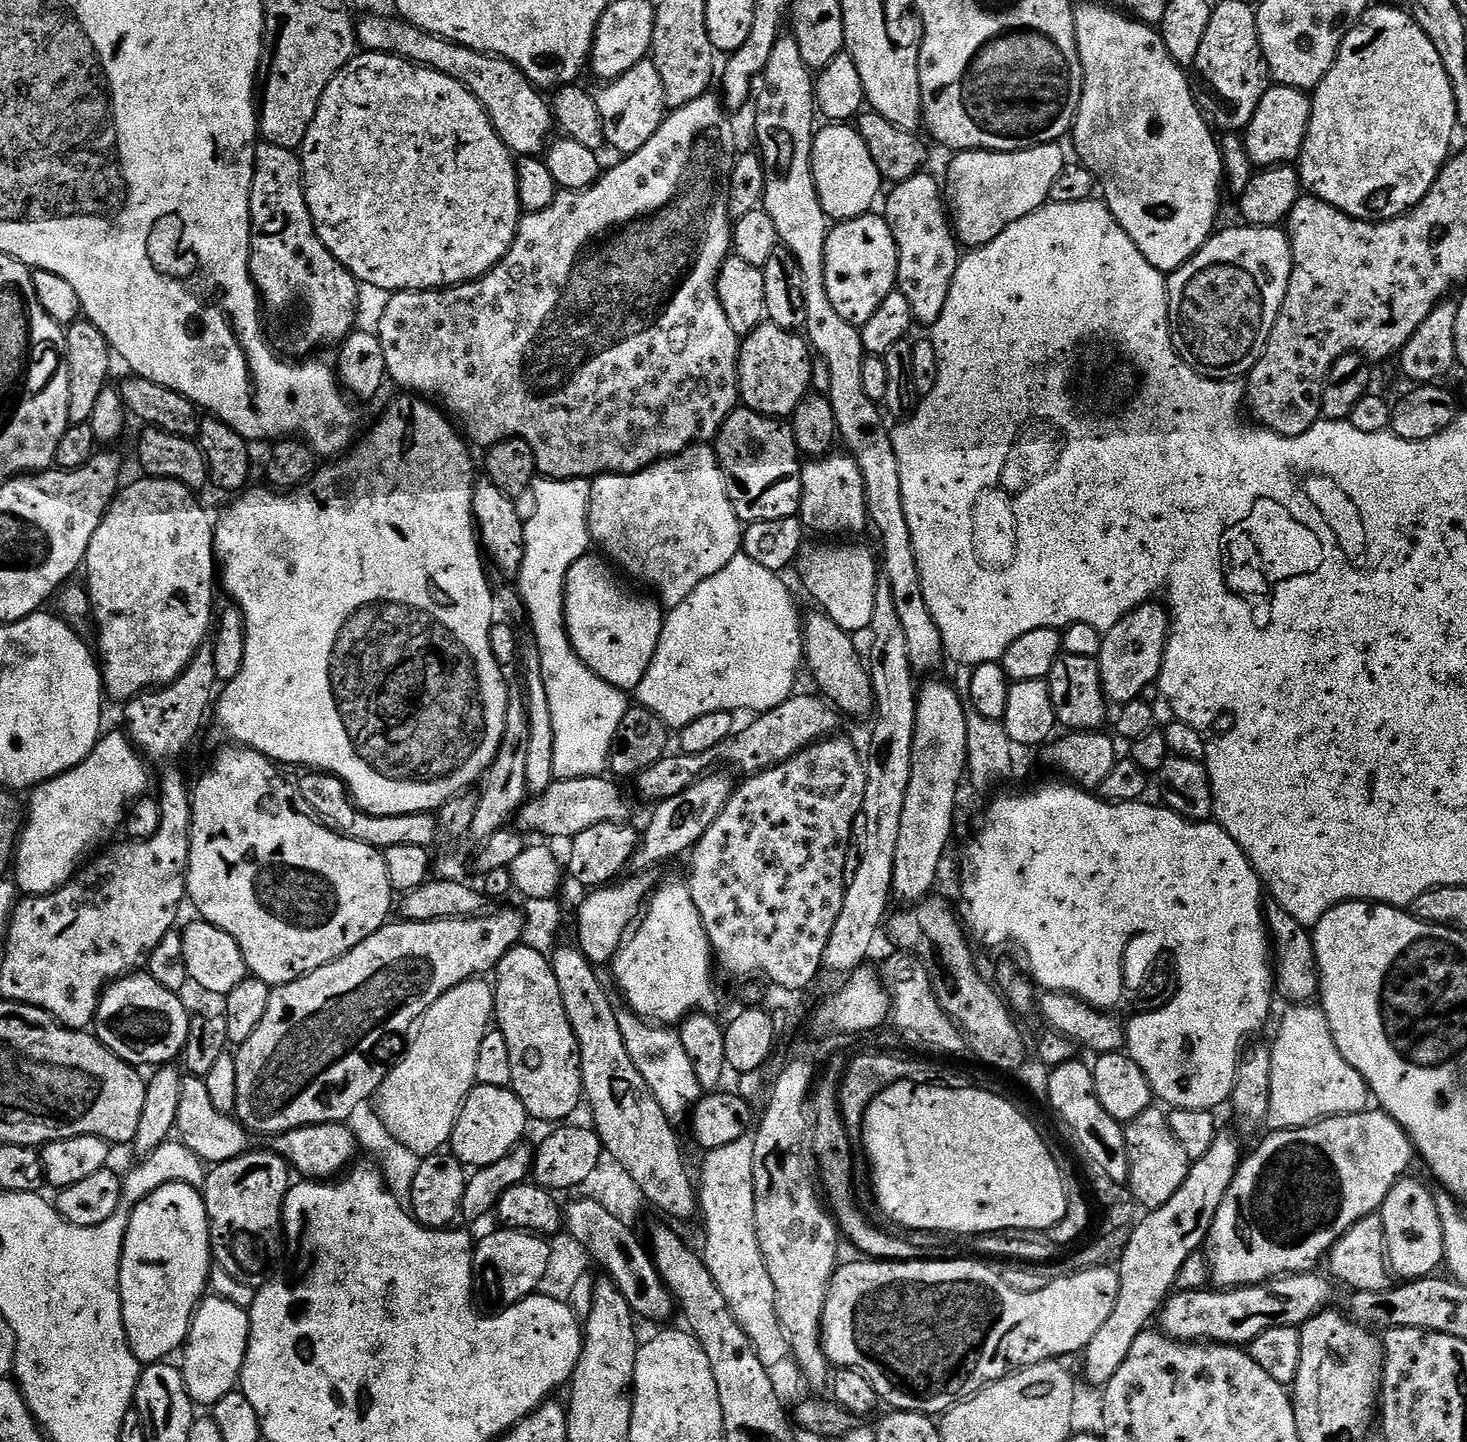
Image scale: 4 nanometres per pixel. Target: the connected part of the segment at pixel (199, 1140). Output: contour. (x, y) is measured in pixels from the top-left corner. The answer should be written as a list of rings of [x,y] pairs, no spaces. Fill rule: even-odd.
[[[202,1078],[185,1079],[182,1086],[182,1102],[178,1106],[178,1118],[175,1131],[181,1144],[187,1146],[205,1165],[215,1166],[243,1156],[249,1151],[250,1133],[235,1115],[214,1110],[214,1102],[206,1090],[206,1082]]]

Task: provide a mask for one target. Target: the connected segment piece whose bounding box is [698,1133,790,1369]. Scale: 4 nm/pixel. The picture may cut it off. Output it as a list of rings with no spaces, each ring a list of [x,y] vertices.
[[[748,1133],[737,1142],[730,1142],[727,1146],[709,1149],[705,1153],[702,1164],[700,1180],[698,1176],[698,1208],[704,1216],[706,1228],[706,1240],[702,1257],[707,1270],[722,1292],[732,1316],[737,1324],[750,1338],[759,1361],[770,1368],[779,1361],[790,1356],[788,1343],[782,1334],[781,1324],[778,1322],[776,1312],[776,1299],[774,1298],[774,1282],[770,1279],[769,1271],[766,1270],[765,1259],[762,1258],[761,1247],[758,1246],[757,1218],[754,1214],[754,1142],[756,1137]]]

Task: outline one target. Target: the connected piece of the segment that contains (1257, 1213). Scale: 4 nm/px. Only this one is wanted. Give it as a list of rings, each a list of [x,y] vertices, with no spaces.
[[[1365,1110],[1355,1112],[1349,1116],[1332,1116],[1328,1120],[1319,1120],[1317,1124],[1311,1124],[1305,1128],[1291,1128],[1285,1132],[1269,1131],[1268,1137],[1240,1161],[1240,1168],[1236,1171],[1234,1182],[1230,1182],[1230,1190],[1222,1198],[1222,1206],[1218,1206],[1218,1214],[1214,1214],[1214,1222],[1208,1231],[1206,1241],[1206,1255],[1208,1258],[1208,1270],[1210,1280],[1217,1289],[1249,1288],[1252,1284],[1266,1284],[1282,1276],[1295,1276],[1308,1274],[1313,1271],[1316,1263],[1323,1261],[1352,1225],[1357,1224],[1362,1218],[1373,1215],[1384,1205],[1384,1199],[1389,1194],[1396,1181],[1401,1179],[1409,1170],[1414,1161],[1414,1149],[1412,1139],[1390,1118],[1383,1110]]]

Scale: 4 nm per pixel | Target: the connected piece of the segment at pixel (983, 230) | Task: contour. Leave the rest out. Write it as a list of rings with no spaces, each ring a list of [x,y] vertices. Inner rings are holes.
[[[1054,143],[1021,152],[956,152],[948,164],[948,184],[946,180],[942,195],[957,241],[968,250],[984,248],[1014,222],[1049,203],[1050,188],[1066,163],[1060,147]]]

